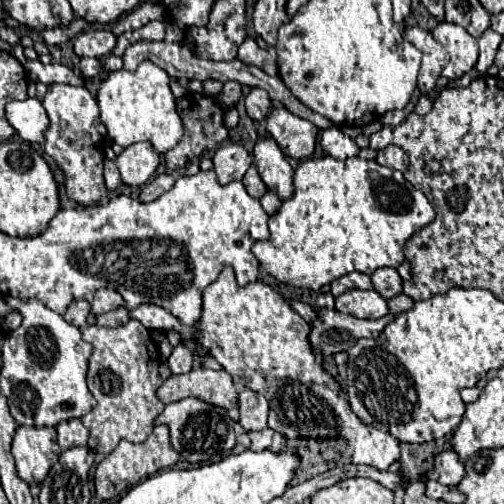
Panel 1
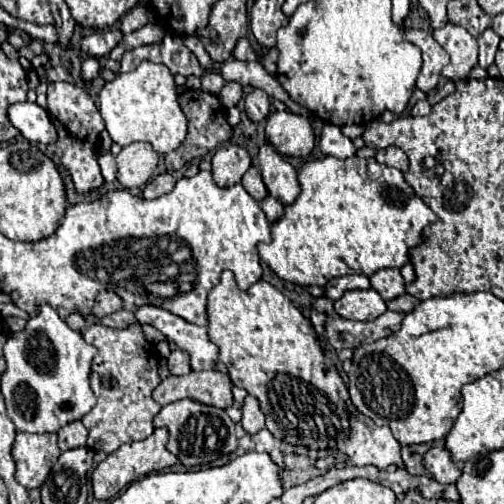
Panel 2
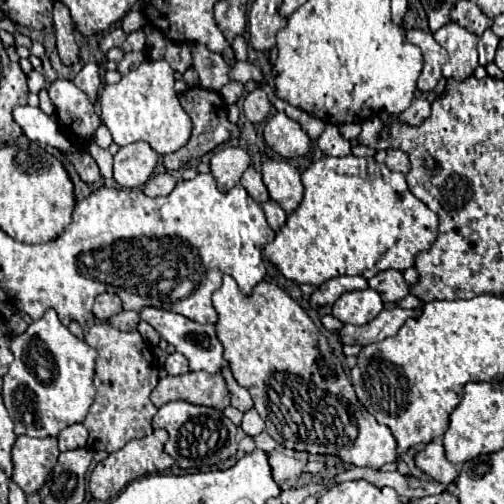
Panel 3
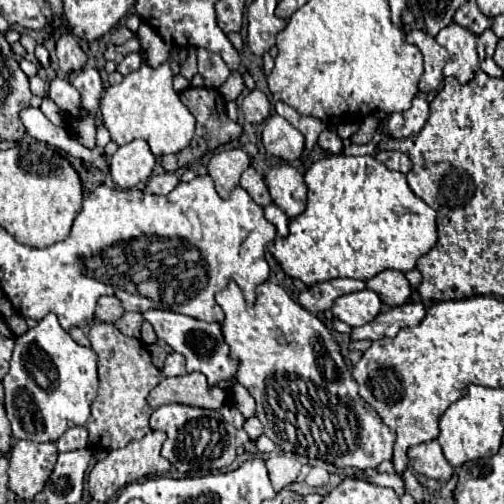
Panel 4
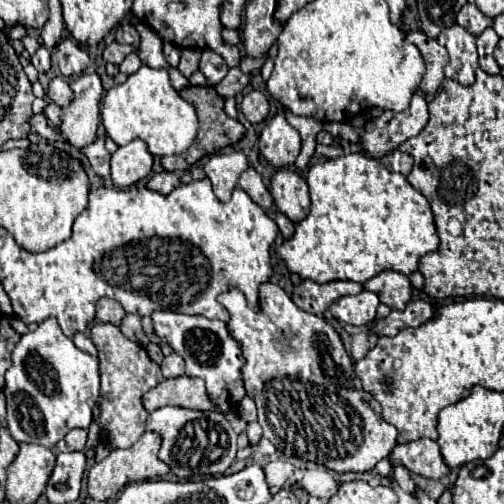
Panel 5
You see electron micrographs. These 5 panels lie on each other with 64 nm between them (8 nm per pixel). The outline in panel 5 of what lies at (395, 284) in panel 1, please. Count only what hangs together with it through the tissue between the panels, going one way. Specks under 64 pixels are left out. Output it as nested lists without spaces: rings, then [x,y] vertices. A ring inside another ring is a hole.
[[[394,270],[380,272],[372,280],[364,282],[364,288],[370,292],[376,292],[380,302],[384,302],[386,306],[396,308],[396,310],[404,310],[408,300],[412,298],[412,284],[410,284],[408,276],[394,272]]]

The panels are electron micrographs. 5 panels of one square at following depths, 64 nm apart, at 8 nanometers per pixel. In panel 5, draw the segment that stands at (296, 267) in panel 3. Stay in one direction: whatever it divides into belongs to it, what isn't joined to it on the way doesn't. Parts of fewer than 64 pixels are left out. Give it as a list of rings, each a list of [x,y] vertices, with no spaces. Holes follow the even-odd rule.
[[[348,154],[336,160],[318,162],[308,170],[306,180],[312,198],[310,212],[302,222],[296,222],[294,236],[276,246],[276,254],[284,260],[286,268],[298,274],[302,280],[312,280],[318,284],[332,280],[354,280],[364,284],[384,270],[412,274],[418,270],[418,260],[424,254],[434,252],[440,244],[428,200],[408,184],[404,174],[386,170],[370,156]]]

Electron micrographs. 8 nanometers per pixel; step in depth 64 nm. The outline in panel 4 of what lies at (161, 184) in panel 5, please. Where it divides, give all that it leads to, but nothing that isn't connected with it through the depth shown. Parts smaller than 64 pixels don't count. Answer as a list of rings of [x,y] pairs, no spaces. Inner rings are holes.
[[[164,172],[158,176],[152,176],[144,188],[146,194],[170,194],[178,186],[180,178],[174,172]]]

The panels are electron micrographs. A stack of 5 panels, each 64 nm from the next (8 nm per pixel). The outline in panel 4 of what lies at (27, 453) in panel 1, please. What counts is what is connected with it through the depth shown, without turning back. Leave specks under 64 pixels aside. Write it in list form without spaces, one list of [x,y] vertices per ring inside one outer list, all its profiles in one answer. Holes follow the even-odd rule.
[[[16,440],[10,452],[8,488],[16,492],[20,500],[30,502],[46,484],[58,458],[54,442]]]

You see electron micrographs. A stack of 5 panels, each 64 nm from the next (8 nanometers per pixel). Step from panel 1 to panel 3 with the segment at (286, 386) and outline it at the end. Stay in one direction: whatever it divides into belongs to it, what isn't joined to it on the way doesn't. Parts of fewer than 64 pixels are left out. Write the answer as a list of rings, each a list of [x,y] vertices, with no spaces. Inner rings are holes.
[[[224,274],[222,286],[212,294],[212,306],[218,312],[216,336],[224,346],[224,360],[230,364],[236,382],[250,392],[254,408],[266,422],[266,432],[278,444],[310,454],[334,454],[352,466],[380,468],[388,462],[396,462],[402,466],[404,474],[410,474],[408,466],[396,452],[396,440],[390,428],[380,426],[374,416],[358,404],[352,384],[344,374],[342,364],[332,354],[326,338],[314,326],[310,316],[284,290],[270,282],[260,282],[252,294],[244,296],[234,278]]]

